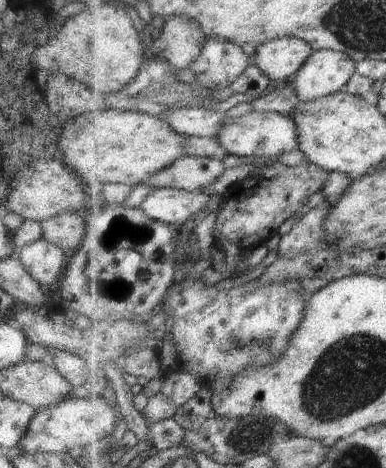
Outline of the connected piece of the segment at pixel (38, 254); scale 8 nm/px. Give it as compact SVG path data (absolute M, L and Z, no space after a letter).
M42 237L18 250L18 260L25 271L39 284L49 285L64 273L68 254Z

